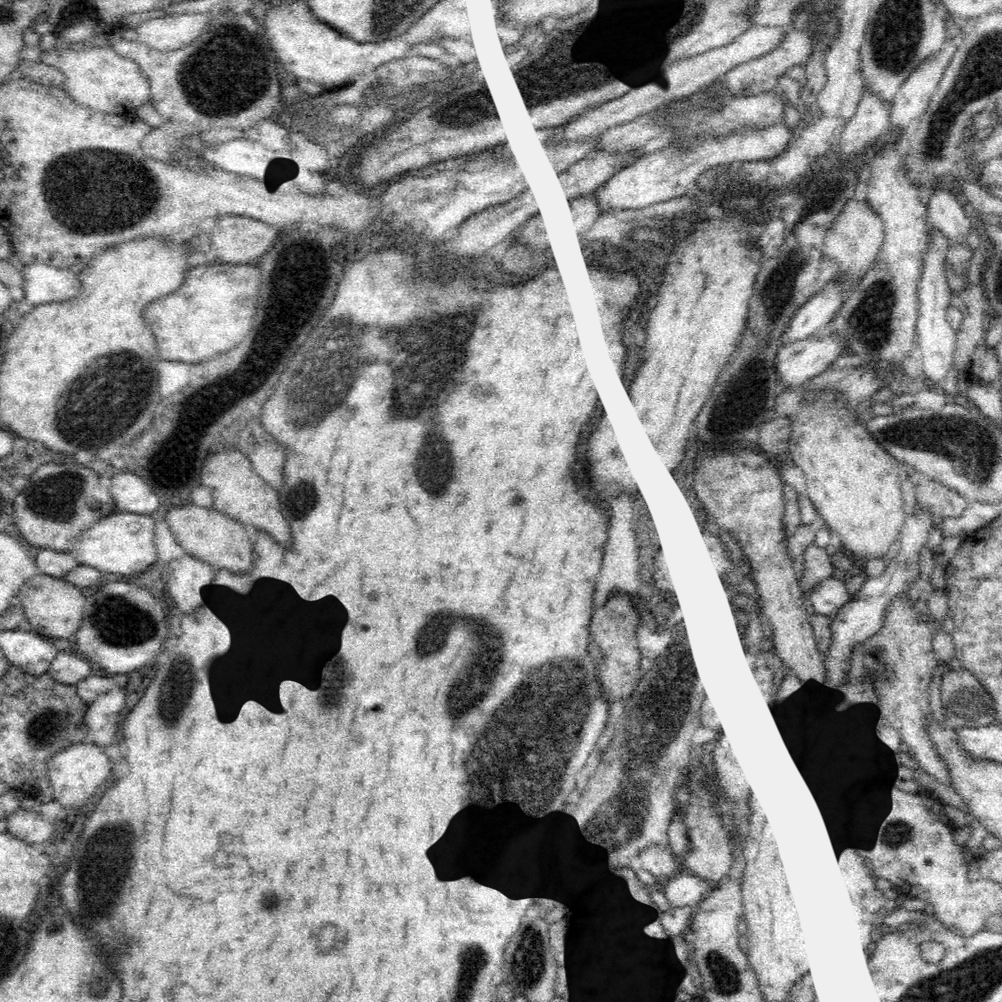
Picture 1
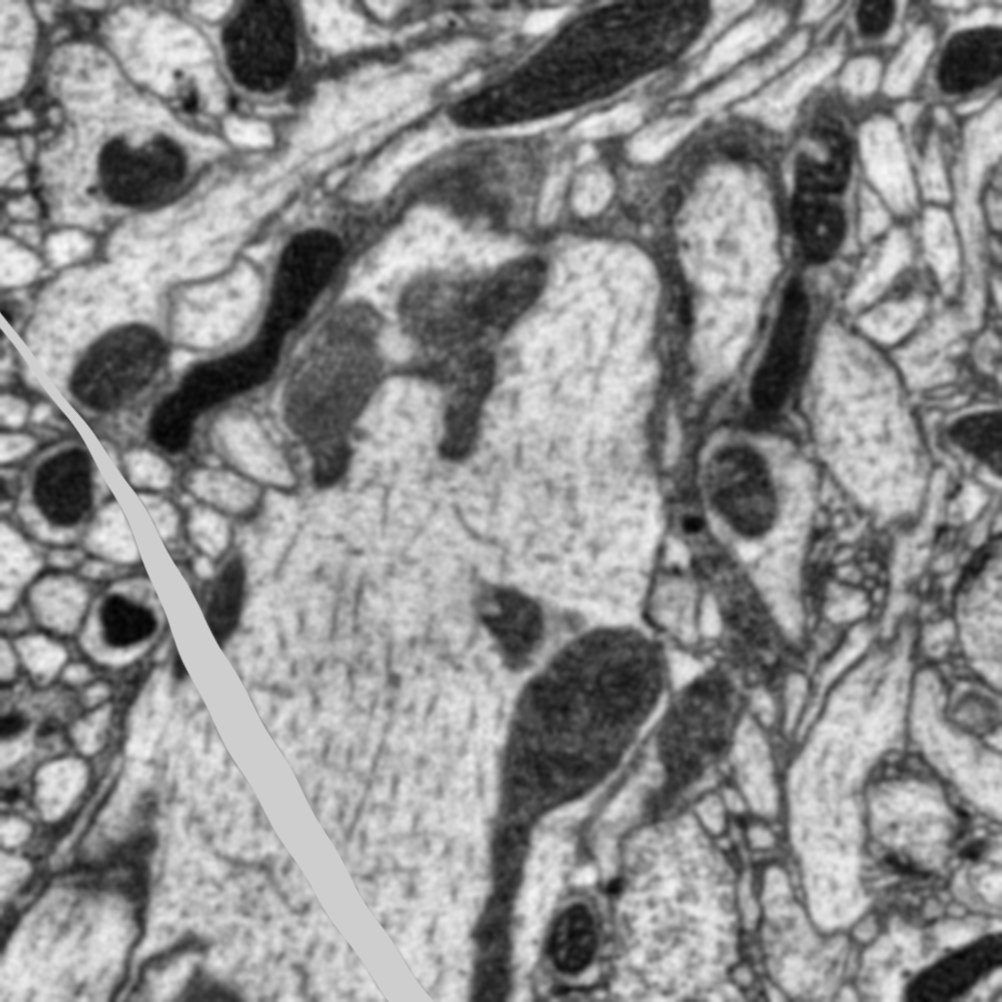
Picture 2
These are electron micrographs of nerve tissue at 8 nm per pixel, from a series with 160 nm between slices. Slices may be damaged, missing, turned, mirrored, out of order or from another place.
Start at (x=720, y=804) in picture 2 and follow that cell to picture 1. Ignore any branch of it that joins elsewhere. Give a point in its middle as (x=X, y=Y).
(x=657, y=862)

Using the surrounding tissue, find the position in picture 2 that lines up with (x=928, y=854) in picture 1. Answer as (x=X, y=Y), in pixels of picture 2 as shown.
(x=928, y=846)

